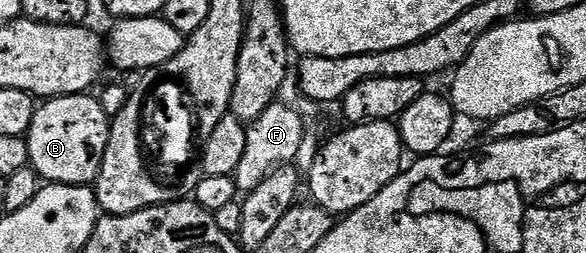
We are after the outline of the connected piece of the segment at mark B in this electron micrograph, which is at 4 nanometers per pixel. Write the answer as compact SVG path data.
M94 94L58 95L55 99L40 102L35 108L33 125L26 133L29 145L30 166L34 167L40 180L52 183L73 183L76 185L91 185L99 177L99 170L105 157L105 149L111 132L111 119L105 109L99 104Z

